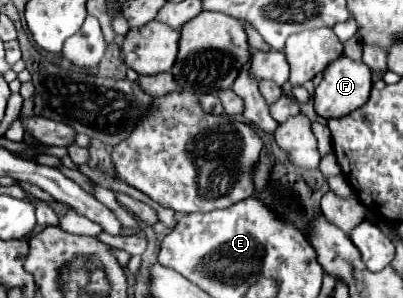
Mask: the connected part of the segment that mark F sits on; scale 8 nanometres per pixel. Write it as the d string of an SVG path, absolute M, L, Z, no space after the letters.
M343 55L325 69L323 81L317 85L315 95L313 95L315 97L315 111L317 111L317 115L321 115L325 119L339 119L341 115L347 115L349 111L355 111L357 107L365 105L369 99L369 91L371 91L369 67L361 61L353 61Z

